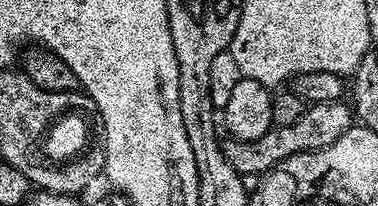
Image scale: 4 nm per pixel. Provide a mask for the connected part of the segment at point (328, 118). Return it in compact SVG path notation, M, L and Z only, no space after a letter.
M346 100L317 103L304 108L301 119L297 119L297 123L289 123L289 127L274 126L256 141L224 140L222 142L223 154L225 159L229 159L229 163L233 163L235 170L241 174L259 173L258 175L266 175L274 169L277 163L289 159L293 155L312 153L337 143L337 139L341 139L341 135L345 135L345 131L352 128L352 125L353 109Z

